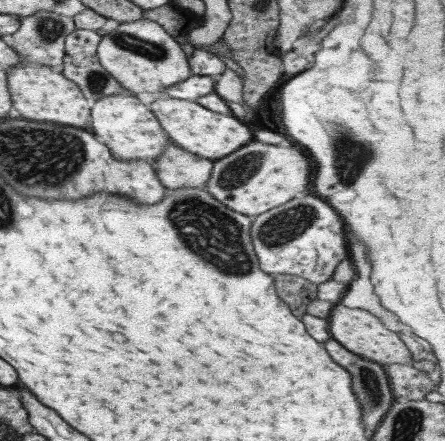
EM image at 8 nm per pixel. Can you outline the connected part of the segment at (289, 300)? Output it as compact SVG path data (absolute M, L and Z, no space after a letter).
M274 275L278 296L299 315L307 314L307 306L317 299L318 285L297 275Z

